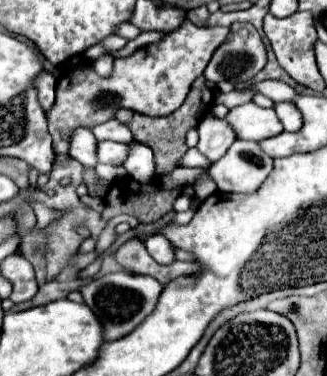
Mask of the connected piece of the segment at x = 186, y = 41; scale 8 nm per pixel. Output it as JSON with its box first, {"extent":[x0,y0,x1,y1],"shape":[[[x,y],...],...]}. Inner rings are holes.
{"extent":[47,20,229,152],"shape":[[[185,20],[177,30],[169,32],[161,42],[139,48],[133,56],[115,60],[113,74],[101,78],[93,66],[79,66],[63,70],[57,82],[55,106],[47,112],[49,134],[53,136],[53,148],[57,152],[69,150],[69,134],[75,128],[97,126],[115,118],[119,108],[129,108],[147,116],[167,116],[175,112],[187,98],[191,84],[203,74],[209,58],[227,38],[229,28],[223,26],[195,26]]]}

